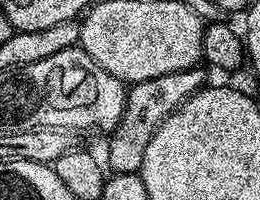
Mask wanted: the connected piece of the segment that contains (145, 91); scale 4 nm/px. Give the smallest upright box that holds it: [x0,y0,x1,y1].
[108,66,208,174]

